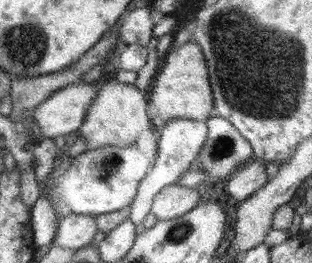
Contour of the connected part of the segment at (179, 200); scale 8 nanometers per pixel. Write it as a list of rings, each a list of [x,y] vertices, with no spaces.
[[[173,183],[160,190],[153,199],[152,212],[157,220],[169,220],[183,216],[201,202],[199,188],[187,188],[181,183]]]

